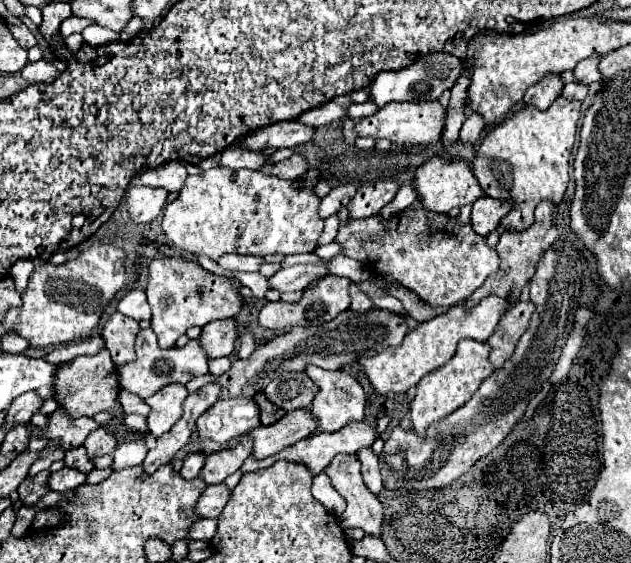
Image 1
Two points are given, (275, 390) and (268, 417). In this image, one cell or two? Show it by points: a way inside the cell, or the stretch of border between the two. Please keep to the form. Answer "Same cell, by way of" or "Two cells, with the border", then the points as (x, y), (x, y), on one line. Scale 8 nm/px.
Two cells, with the border (263, 392), (263, 394), (268, 398), (268, 401), (270, 401), (270, 403), (273, 403), (276, 407), (278, 407), (278, 409), (283, 409), (286, 412)

